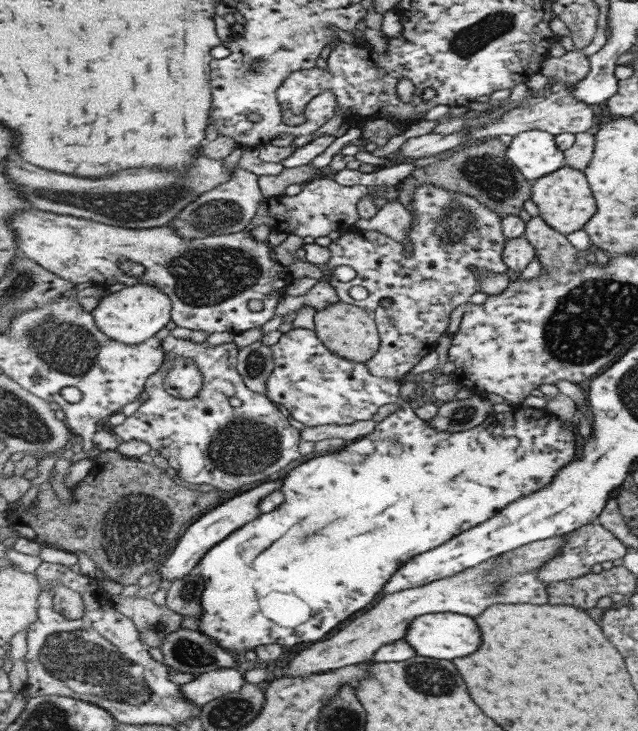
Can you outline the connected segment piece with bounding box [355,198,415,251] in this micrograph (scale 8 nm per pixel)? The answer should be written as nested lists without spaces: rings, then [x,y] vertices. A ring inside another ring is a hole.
[[[397,198],[393,202],[387,202],[383,207],[377,211],[377,214],[370,220],[362,220],[355,227],[358,229],[371,230],[386,234],[390,238],[397,240],[401,244],[407,246],[406,250],[413,251],[413,245],[409,243],[411,240],[411,232],[415,225],[414,214]]]

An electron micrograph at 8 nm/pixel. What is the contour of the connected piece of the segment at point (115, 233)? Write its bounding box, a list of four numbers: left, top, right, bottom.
[11,210,293,334]

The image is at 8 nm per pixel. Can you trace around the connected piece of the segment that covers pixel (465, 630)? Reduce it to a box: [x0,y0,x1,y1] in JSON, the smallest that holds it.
[405,612,483,660]

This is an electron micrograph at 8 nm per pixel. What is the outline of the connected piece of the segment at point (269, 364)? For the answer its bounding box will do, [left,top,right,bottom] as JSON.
[238,341,275,395]

